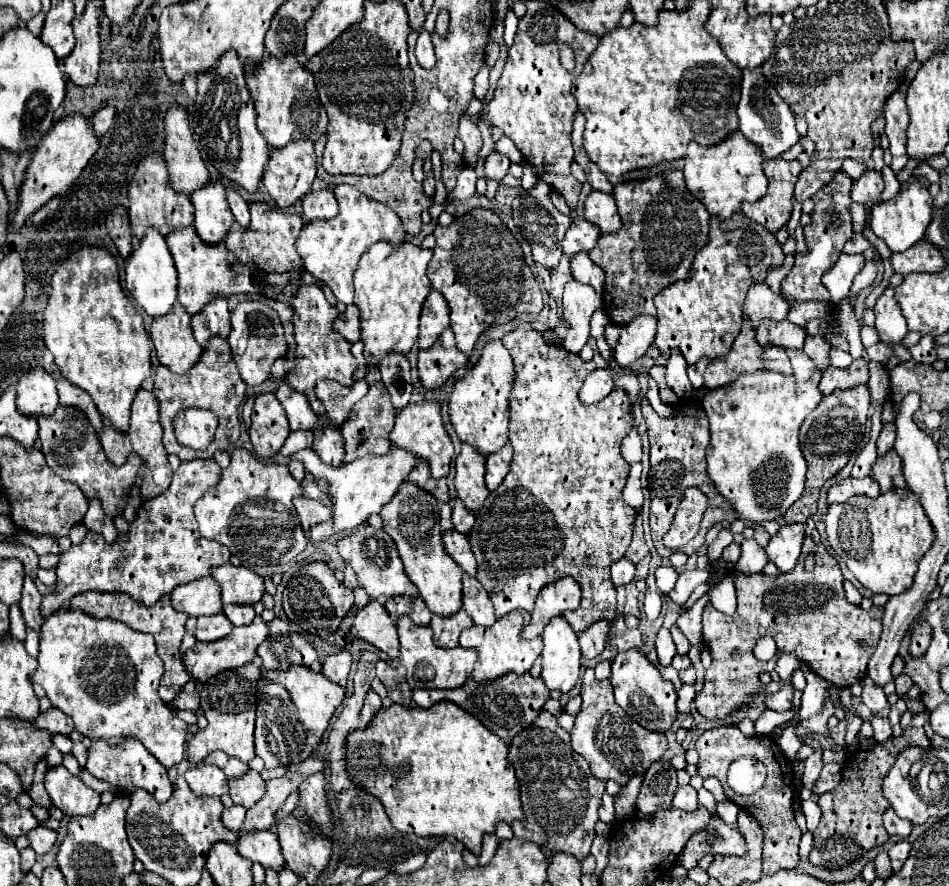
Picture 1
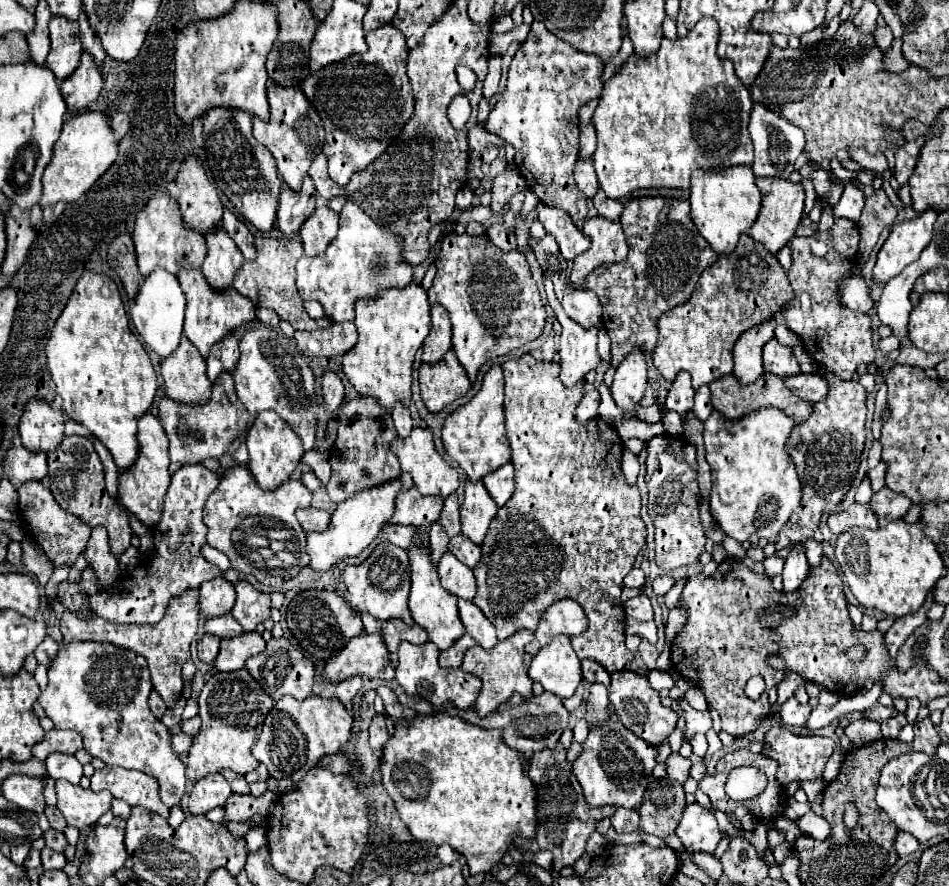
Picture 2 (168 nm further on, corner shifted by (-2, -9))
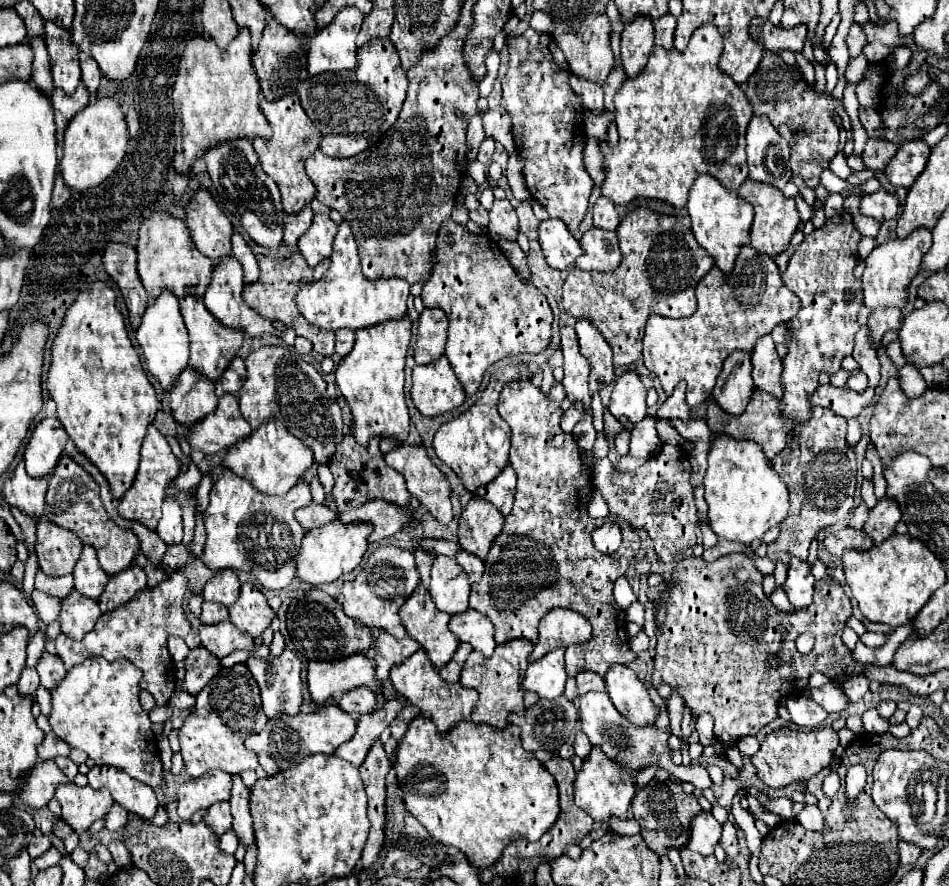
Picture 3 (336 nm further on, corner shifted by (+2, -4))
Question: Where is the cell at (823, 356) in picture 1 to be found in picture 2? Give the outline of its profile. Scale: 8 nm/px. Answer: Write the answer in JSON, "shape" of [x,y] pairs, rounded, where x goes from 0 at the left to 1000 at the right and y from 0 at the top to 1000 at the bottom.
{"shape":[[[871,420],[871,431],[874,431],[874,449],[869,449],[869,454],[861,454],[857,458],[857,467],[852,470],[852,474],[840,481],[831,492],[829,510],[840,528],[846,549],[844,551],[846,560],[844,560],[844,571],[838,576],[838,580],[821,600],[819,621],[836,616],[857,605],[869,573],[874,571],[874,578],[880,578],[882,571],[888,567],[907,521],[907,510],[911,501],[911,470],[914,470],[911,438],[899,429],[886,431],[886,427],[878,427],[878,422],[874,420]]]}

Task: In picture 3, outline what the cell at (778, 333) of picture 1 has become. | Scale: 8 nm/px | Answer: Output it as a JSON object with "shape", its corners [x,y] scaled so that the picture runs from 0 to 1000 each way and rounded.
{"shape":[[[806,378],[802,385],[798,385],[791,405],[796,437],[823,450],[823,403],[817,396],[812,378]]]}

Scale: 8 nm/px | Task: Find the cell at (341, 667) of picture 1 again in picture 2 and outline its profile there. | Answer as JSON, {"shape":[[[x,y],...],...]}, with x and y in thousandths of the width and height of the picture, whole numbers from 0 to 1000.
{"shape":[[[368,765],[368,770],[353,772],[353,786],[364,797],[370,797],[372,795],[372,788],[378,783],[378,779],[380,779],[380,765]]]}

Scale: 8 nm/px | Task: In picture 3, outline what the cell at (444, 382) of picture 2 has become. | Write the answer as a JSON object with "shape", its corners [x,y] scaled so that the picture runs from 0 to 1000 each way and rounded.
{"shape":[[[467,401],[458,410],[435,414],[433,448],[446,468],[458,471],[484,459],[490,450],[490,441]]]}

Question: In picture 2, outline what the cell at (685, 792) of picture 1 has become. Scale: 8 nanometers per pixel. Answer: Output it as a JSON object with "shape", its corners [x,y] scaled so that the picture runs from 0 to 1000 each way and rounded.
{"shape":[[[726,907],[722,912],[711,941],[715,944],[724,962],[753,964],[753,957],[760,948],[760,939],[751,916],[741,912],[739,907]]]}

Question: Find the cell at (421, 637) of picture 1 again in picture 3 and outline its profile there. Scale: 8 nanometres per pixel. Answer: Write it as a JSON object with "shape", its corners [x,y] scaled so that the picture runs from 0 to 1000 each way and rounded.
{"shape":[[[444,733],[439,737],[435,737],[435,742],[429,742],[427,746],[423,746],[423,751],[418,751],[418,755],[414,755],[414,760],[410,764],[420,784],[429,787],[429,791],[433,796],[442,798],[446,805],[452,805],[452,809],[460,818],[463,827],[471,827],[479,816],[492,814],[496,809],[496,800],[503,793],[501,778],[490,778],[486,771],[465,769],[460,755],[456,755],[456,751],[452,751],[452,742],[448,742],[448,737],[444,737]]]}

